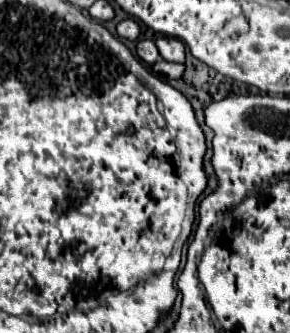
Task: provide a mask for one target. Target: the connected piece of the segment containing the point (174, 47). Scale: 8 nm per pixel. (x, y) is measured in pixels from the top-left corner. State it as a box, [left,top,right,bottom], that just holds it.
[157,37,185,63]

